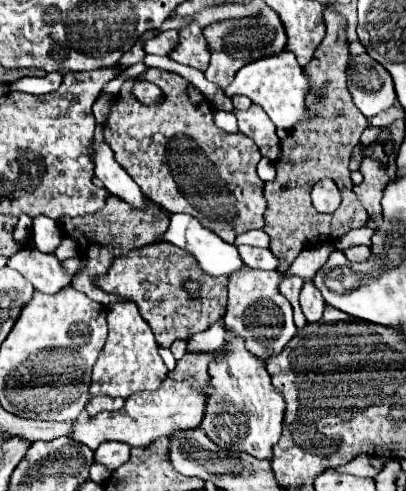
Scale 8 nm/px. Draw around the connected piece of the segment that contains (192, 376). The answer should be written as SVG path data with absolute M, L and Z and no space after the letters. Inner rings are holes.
M218 350L186 352L176 362L176 368L168 372L168 376L162 380L158 390L130 396L126 404L116 412L96 414L88 422L76 422L76 430L72 432L72 438L86 444L92 450L96 450L96 446L106 440L124 442L132 448L146 448L162 436L172 436L176 430L188 432L200 428L206 414L206 400L208 400L208 394L204 392L204 388L210 384L208 366L216 356L220 356Z

